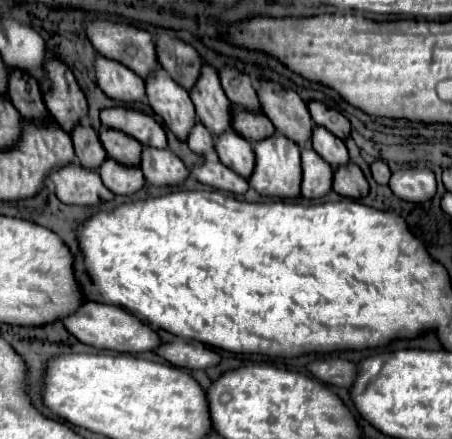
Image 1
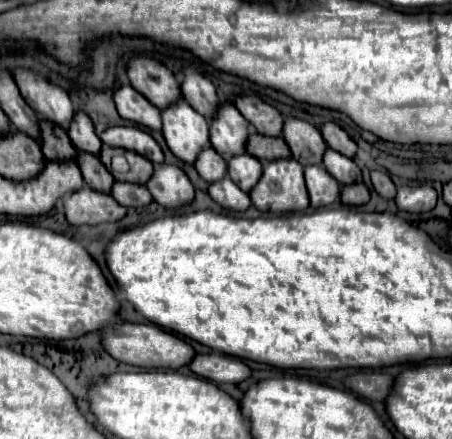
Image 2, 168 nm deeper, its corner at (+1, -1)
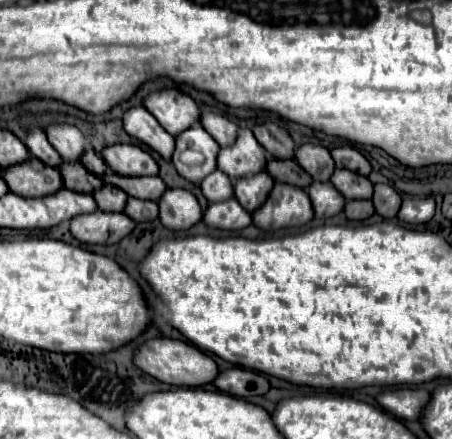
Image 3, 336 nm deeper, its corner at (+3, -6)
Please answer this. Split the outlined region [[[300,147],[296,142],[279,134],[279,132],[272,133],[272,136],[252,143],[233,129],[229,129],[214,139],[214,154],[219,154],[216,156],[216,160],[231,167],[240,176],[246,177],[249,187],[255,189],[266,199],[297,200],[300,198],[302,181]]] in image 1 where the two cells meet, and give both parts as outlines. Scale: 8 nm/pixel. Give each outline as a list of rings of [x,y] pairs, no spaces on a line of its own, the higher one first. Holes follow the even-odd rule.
[[[233,129],[226,130],[214,139],[216,160],[234,169],[240,176],[249,179],[255,169],[255,154],[252,142],[237,134]]]
[[[276,132],[268,138],[253,142],[252,147],[255,154],[255,169],[253,169],[253,173],[248,179],[249,187],[255,189],[266,199],[299,199],[302,181],[301,146],[287,136]]]

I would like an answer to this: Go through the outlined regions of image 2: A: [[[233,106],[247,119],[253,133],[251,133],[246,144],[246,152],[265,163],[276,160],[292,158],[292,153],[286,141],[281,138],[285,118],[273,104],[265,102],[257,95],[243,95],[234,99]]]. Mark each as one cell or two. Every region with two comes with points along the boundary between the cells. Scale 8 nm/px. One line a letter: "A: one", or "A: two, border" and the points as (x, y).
A: two, border (254, 132), (257, 131), (265, 136), (280, 138)

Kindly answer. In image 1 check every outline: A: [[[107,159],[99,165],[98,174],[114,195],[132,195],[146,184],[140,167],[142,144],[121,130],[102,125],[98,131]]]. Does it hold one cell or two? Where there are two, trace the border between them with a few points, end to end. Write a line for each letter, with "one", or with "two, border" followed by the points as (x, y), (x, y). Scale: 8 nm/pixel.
A: two, border (108, 157), (117, 159), (121, 163), (139, 165)

